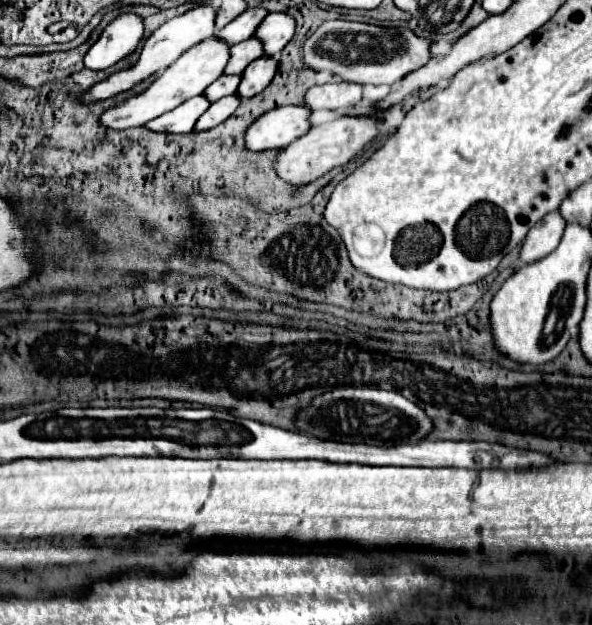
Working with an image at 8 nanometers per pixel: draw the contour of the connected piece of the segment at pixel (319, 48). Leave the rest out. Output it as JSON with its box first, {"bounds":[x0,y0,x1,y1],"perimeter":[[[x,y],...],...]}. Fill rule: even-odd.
{"bounds":[305,20,431,84],"perimeter":[[[331,20],[317,28],[305,40],[305,64],[313,70],[331,70],[345,82],[357,84],[395,84],[407,76],[407,72],[415,72],[431,58],[431,40],[417,36],[413,30],[399,28],[383,28],[361,22],[343,22]]]}

